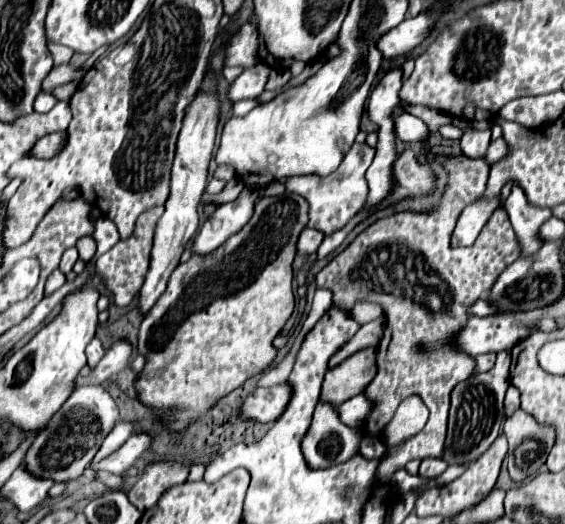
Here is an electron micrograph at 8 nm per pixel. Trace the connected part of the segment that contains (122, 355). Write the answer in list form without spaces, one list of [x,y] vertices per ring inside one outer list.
[[[118,341],[110,347],[110,351],[100,359],[100,363],[90,371],[88,377],[78,375],[78,379],[74,381],[74,389],[84,387],[84,385],[102,385],[108,377],[120,373],[124,367],[128,367],[130,363],[130,353],[132,347],[128,341]]]

